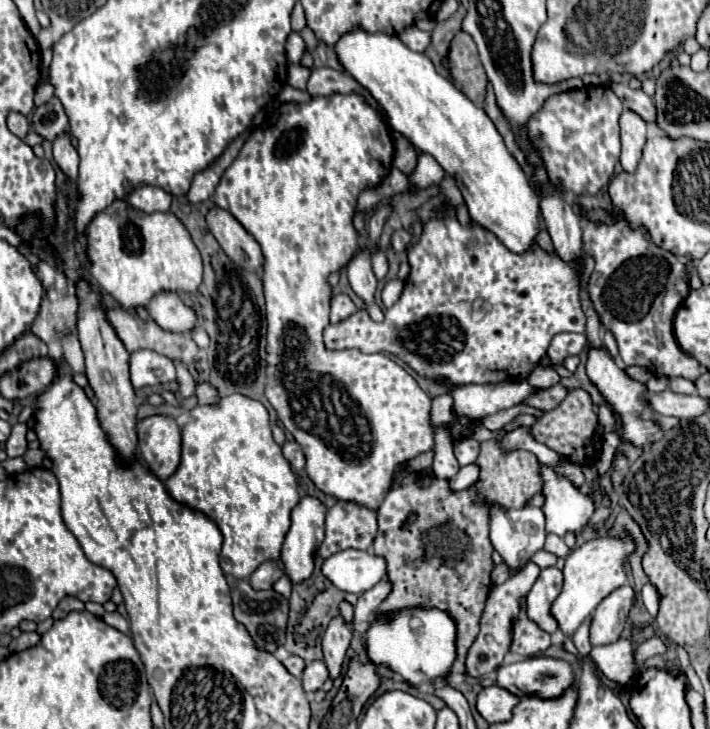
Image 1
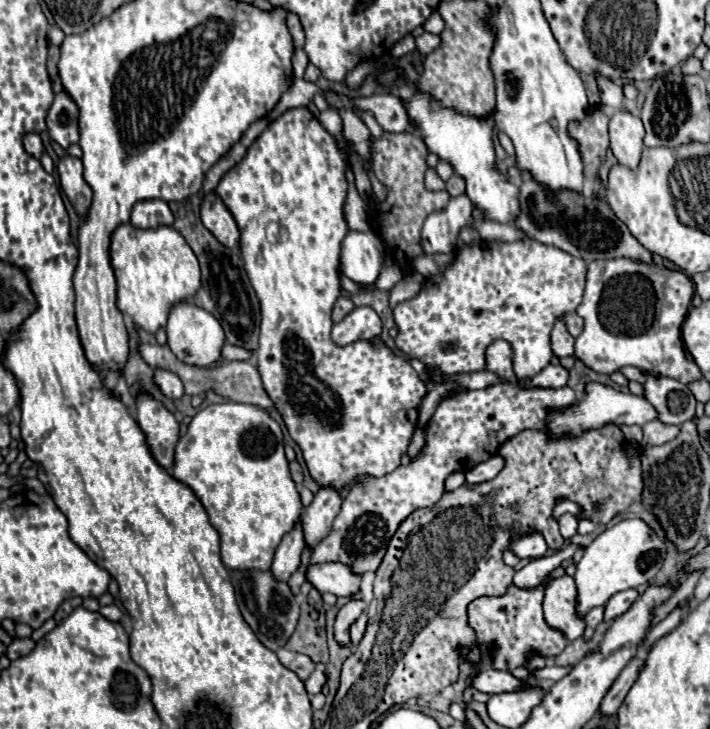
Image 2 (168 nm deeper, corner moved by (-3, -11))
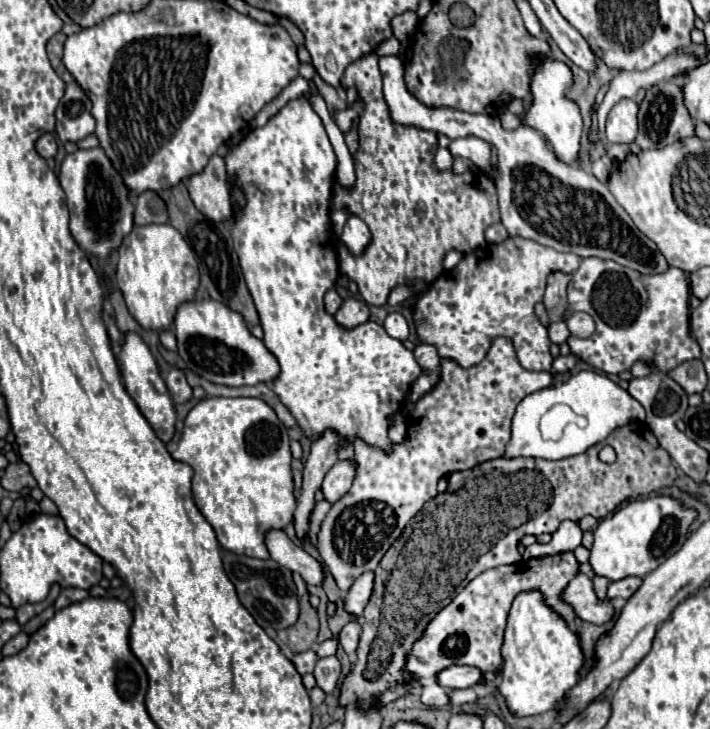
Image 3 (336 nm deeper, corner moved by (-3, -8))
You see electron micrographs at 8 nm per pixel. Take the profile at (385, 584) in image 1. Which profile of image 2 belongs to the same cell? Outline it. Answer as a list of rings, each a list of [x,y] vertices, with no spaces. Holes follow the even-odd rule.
[[[362,613],[362,615],[356,619],[356,623],[352,623],[352,627],[350,627],[350,643],[352,643],[352,649],[360,643],[362,635],[364,635],[364,631],[366,631],[366,621],[368,621],[368,617],[366,617],[366,613]]]

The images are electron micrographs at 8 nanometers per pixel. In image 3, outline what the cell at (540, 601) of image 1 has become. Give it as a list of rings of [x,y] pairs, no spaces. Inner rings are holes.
[[[576,574],[568,586],[562,592],[562,600],[570,604],[580,620],[592,622],[592,624],[606,624],[612,614],[612,602],[610,600],[596,600],[596,594],[592,590],[592,580],[586,574]]]

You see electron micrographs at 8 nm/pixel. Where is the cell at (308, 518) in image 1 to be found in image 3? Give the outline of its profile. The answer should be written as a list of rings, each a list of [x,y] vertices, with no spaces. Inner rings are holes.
[[[338,460],[324,476],[324,482],[322,482],[324,500],[328,500],[330,504],[340,500],[350,490],[354,474],[356,474],[354,472],[354,464],[350,460],[346,460],[346,462]]]

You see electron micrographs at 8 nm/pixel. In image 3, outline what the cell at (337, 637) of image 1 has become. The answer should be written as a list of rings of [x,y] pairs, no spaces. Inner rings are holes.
[[[366,572],[362,574],[354,586],[348,590],[346,598],[344,598],[344,610],[348,614],[362,614],[364,606],[368,604],[368,598],[372,594],[372,582],[374,582],[374,574]]]

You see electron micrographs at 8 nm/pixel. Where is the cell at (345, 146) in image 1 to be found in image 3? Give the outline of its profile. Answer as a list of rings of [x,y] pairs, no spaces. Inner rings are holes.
[[[296,98],[296,100],[290,100],[274,118],[270,118],[266,122],[266,126],[262,128],[254,128],[238,146],[234,146],[230,150],[230,154],[226,156],[226,174],[228,174],[228,186],[236,186],[238,190],[242,190],[244,194],[244,200],[246,204],[244,206],[236,206],[236,218],[234,218],[234,224],[232,224],[232,238],[234,238],[234,248],[236,248],[236,254],[240,258],[240,268],[242,268],[242,274],[246,278],[246,286],[254,298],[254,304],[256,304],[256,310],[260,314],[260,324],[262,324],[262,330],[264,330],[264,344],[268,348],[268,352],[278,360],[280,364],[280,374],[270,382],[274,394],[278,394],[280,402],[290,410],[290,414],[294,416],[296,424],[300,426],[300,430],[304,432],[306,438],[310,438],[312,442],[318,440],[326,430],[334,430],[338,436],[340,436],[340,448],[346,448],[348,444],[352,444],[356,438],[364,440],[368,446],[376,448],[376,450],[382,450],[386,454],[392,452],[392,442],[388,438],[388,430],[392,426],[392,416],[404,406],[404,400],[406,400],[406,394],[410,392],[414,380],[418,378],[420,374],[420,366],[414,358],[414,354],[410,350],[404,348],[404,344],[392,336],[386,334],[386,330],[376,324],[376,322],[366,322],[362,326],[356,326],[352,330],[346,330],[346,328],[340,328],[334,320],[334,316],[330,316],[324,308],[324,294],[330,290],[328,286],[332,286],[332,278],[340,278],[340,266],[338,266],[338,254],[336,254],[336,244],[338,244],[338,238],[332,230],[332,222],[330,222],[330,202],[332,202],[332,188],[334,188],[334,176],[336,176],[336,154],[332,150],[332,144],[326,136],[326,130],[322,126],[322,120],[318,118],[318,114],[312,110],[308,98]]]

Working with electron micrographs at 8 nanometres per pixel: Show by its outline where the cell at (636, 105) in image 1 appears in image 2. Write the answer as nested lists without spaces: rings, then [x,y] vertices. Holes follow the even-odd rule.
[[[594,75],[600,97],[602,97],[602,105],[610,105],[612,109],[622,109],[624,107],[624,95],[622,95],[622,87],[612,83],[608,77],[604,75]]]

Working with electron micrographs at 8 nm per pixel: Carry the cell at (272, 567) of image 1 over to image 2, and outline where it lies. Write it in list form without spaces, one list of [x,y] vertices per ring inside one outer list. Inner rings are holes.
[[[298,521],[288,535],[284,535],[280,547],[276,549],[274,563],[272,563],[272,573],[280,581],[288,581],[288,577],[298,569],[300,565],[300,555],[304,551],[304,533],[302,533],[302,523]]]

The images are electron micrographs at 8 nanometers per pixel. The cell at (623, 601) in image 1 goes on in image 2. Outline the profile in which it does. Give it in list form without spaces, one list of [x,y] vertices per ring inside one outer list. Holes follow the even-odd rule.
[[[636,589],[618,591],[616,595],[612,595],[612,599],[608,599],[608,603],[606,603],[604,621],[614,621],[618,615],[626,613],[636,599],[638,599],[638,591],[636,591]]]

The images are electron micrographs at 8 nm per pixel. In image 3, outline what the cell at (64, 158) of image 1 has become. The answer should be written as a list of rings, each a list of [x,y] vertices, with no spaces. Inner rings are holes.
[[[100,148],[76,150],[68,154],[60,166],[60,186],[66,192],[66,202],[70,210],[70,232],[78,246],[98,258],[110,256],[120,240],[132,230],[132,200],[128,188],[120,180],[120,174],[112,168],[108,156]]]

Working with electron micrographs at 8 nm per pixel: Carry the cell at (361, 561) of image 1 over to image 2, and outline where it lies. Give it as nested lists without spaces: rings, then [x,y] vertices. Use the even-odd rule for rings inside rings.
[[[318,563],[306,567],[306,581],[320,593],[350,597],[360,591],[360,575],[352,573],[344,563]]]

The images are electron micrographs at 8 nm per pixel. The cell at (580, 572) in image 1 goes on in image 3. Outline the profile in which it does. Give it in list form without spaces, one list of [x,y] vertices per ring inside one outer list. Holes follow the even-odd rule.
[[[668,496],[628,502],[626,506],[618,508],[614,516],[604,518],[594,530],[594,544],[590,548],[592,574],[604,576],[610,582],[624,580],[626,576],[644,578],[650,570],[682,548],[684,540],[688,538],[688,526],[694,518],[694,510],[682,510],[680,504]]]

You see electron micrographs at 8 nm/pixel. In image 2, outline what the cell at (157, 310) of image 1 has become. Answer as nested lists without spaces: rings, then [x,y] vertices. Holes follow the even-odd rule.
[[[184,301],[172,307],[166,333],[168,333],[168,347],[182,363],[196,367],[216,367],[222,361],[222,347],[226,343],[224,329],[220,327],[218,319],[212,313],[204,311],[202,307],[196,307],[194,303]]]

